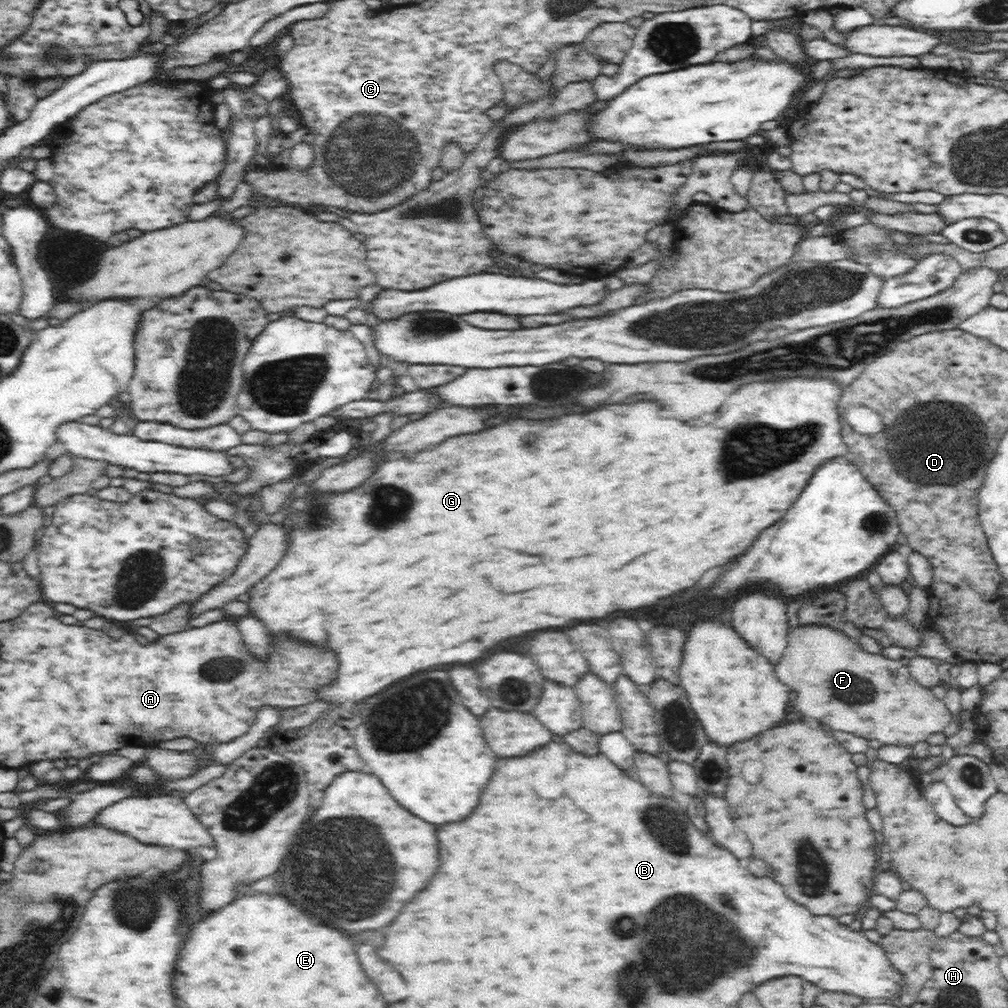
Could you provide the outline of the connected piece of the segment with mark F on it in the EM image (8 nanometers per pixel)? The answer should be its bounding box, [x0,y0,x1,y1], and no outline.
[775,624,953,748]

